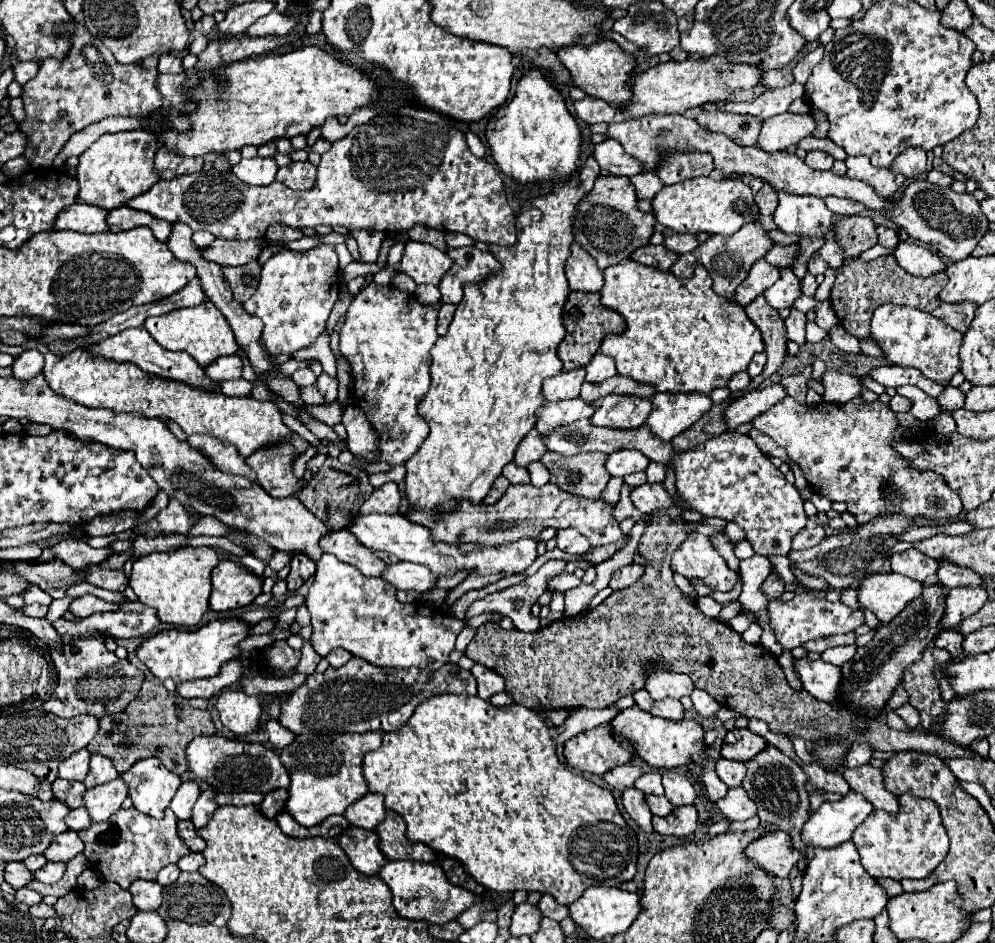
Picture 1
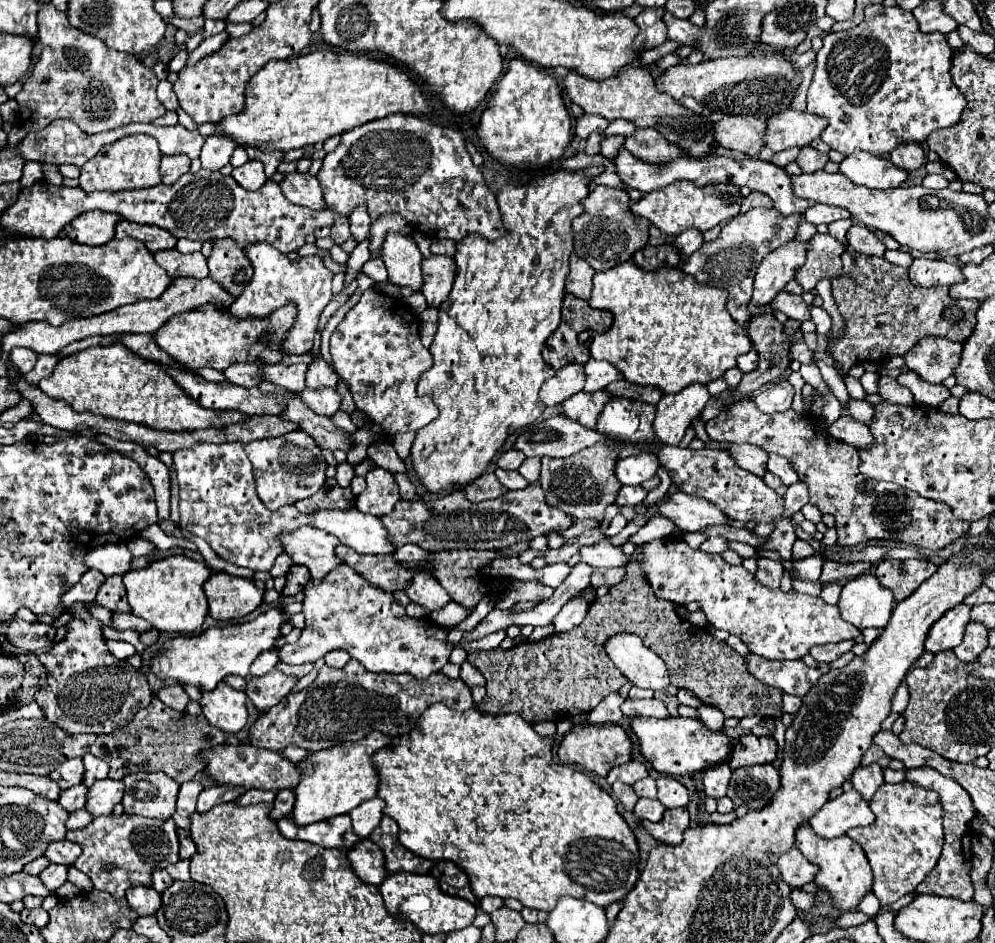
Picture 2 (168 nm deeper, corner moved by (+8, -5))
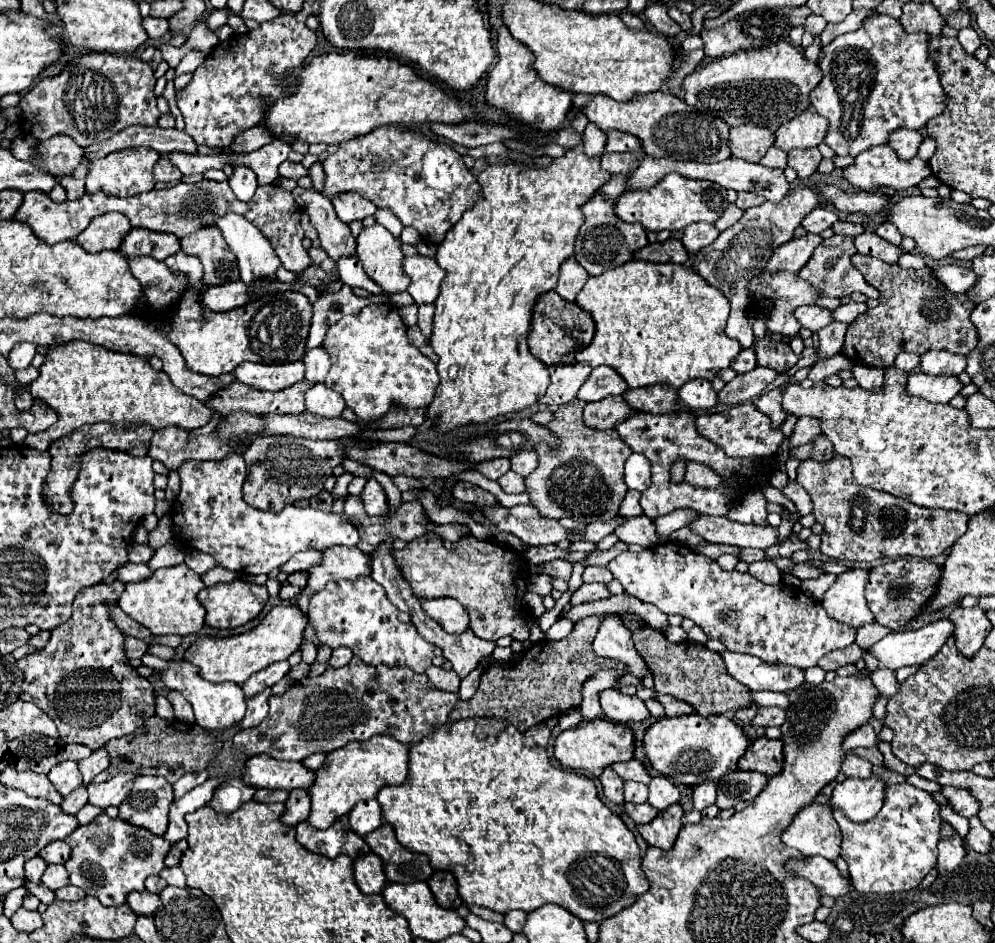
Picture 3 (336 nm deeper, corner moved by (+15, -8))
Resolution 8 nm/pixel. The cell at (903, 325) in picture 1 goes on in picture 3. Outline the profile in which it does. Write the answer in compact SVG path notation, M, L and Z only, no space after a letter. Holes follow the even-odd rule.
M932 350L922 356L920 370L934 376L960 376L966 368L966 356L946 350Z

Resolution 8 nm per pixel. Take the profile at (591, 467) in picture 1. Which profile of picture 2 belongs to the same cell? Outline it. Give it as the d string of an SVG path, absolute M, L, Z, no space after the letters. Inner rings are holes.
M593 445L589 449L579 451L567 459L541 459L541 479L545 497L549 505L571 513L575 519L603 519L603 511L607 505L615 503L621 483L613 475L613 465L617 461L617 453L603 445Z

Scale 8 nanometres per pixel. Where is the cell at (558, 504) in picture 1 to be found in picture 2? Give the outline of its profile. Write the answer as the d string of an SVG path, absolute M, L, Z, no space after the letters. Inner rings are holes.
M529 483L525 489L507 491L497 499L471 503L463 491L435 497L429 501L399 501L395 511L381 517L387 525L395 547L413 543L425 551L445 549L477 549L477 551L501 551L503 547L531 541L539 535L559 533L573 525L573 517L545 501L545 493L539 483Z

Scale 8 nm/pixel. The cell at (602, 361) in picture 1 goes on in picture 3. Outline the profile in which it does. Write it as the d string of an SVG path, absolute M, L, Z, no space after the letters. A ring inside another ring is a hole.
M598 366L592 370L590 378L582 384L578 392L578 400L582 402L598 402L612 394L624 394L628 390L626 380L608 366Z

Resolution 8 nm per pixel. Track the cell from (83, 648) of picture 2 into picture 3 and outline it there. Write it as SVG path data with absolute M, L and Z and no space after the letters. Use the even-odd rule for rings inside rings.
M114 580L112 584L96 584L84 588L74 600L74 614L72 618L50 632L48 644L34 652L26 654L16 662L18 670L24 674L20 700L36 702L38 708L48 712L58 726L60 740L68 744L84 744L90 750L98 750L106 742L114 738L122 738L134 732L138 726L144 724L150 716L154 716L156 702L154 702L154 688L152 684L142 678L128 662L124 652L124 634L110 618L110 606L118 604L120 594L124 592L124 582Z

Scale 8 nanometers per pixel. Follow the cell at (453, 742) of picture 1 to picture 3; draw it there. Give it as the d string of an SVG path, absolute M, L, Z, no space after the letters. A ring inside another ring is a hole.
M466 718L454 724L440 726L436 732L428 734L422 742L414 744L410 748L410 774L408 780L402 786L388 786L382 788L380 794L376 796L380 806L382 806L382 818L384 822L394 826L398 842L412 850L412 852L424 852L430 858L430 864L434 870L446 870L454 874L458 880L458 890L460 896L466 904L476 904L484 906L488 910L506 914L510 910L522 910L522 912L532 912L544 904L558 904L566 908L570 914L584 922L602 922L610 916L616 916L618 910L624 910L636 902L638 896L648 892L650 882L644 876L640 868L640 848L636 844L634 834L628 830L628 826L622 822L618 814L614 814L604 802L598 798L596 784L584 776L584 774L574 774L570 770L562 770L550 764L550 758L544 748L540 746L528 746L524 736L506 720L496 720L496 718Z

